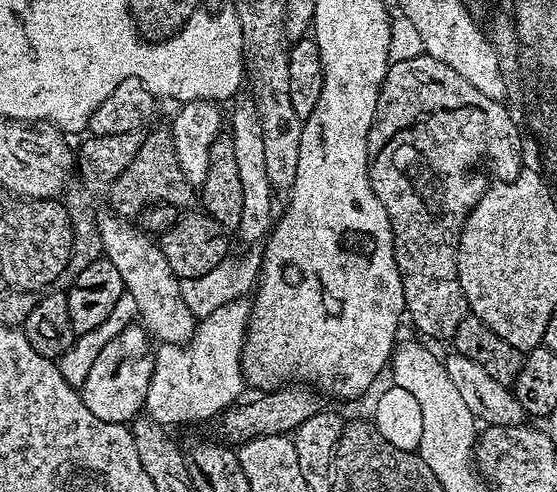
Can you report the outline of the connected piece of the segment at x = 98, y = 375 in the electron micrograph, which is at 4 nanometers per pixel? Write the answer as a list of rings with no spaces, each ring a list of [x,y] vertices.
[[[140,325],[124,327],[118,335],[111,337],[111,341],[103,345],[99,357],[95,357],[95,365],[91,365],[91,373],[87,373],[87,381],[83,381],[79,388],[87,409],[91,409],[99,421],[132,424],[142,414],[145,405],[147,389],[151,385],[154,354],[154,344]]]

